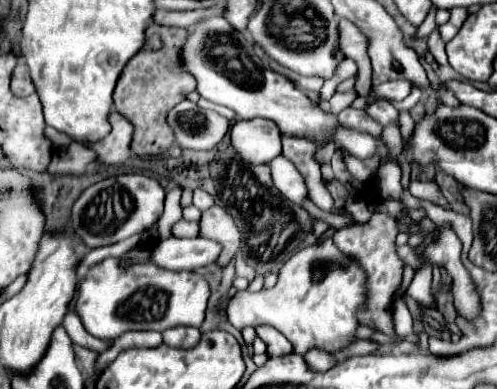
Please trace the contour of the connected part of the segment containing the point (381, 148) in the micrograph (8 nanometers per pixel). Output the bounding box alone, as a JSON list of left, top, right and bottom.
[179,18,387,160]

